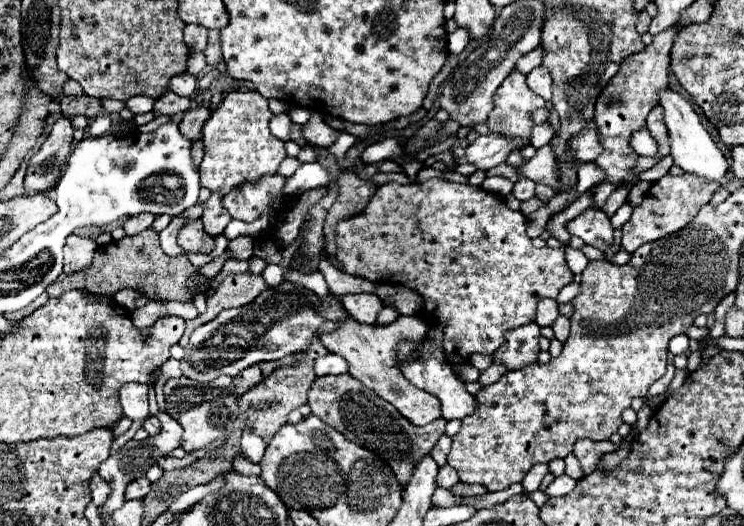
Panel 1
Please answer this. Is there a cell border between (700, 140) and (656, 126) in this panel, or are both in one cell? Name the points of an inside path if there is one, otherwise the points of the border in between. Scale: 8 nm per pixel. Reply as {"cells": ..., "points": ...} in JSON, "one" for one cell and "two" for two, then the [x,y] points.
{"cells":"two","points":[[659,104],[662,106],[662,109],[664,109],[664,123],[668,128],[668,137],[671,149],[670,155]]}

